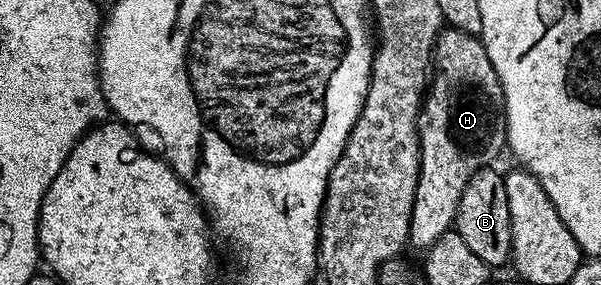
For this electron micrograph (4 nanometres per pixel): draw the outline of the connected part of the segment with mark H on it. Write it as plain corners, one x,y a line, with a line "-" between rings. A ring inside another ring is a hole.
445,28
436,38
432,56
434,65
424,101
420,104
420,119
416,122
416,131
420,133
420,179
408,237
413,247
416,245
421,248
434,245
441,236
453,229
466,184
479,170
495,163
492,161
499,156
500,149
505,149
508,141
502,84
498,80
498,72
494,72
494,64
490,64
483,41
477,35

